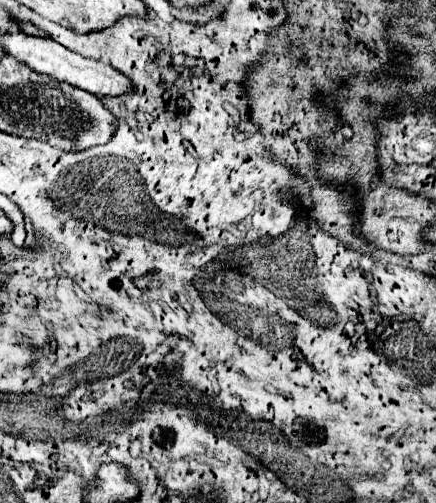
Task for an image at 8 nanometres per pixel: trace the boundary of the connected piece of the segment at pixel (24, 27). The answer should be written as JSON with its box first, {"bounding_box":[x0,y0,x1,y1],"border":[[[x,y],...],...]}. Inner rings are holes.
{"bounding_box":[17,20,51,38],"border":[[[17,20],[17,26],[19,26],[19,32],[27,34],[27,36],[39,36],[39,38],[51,38],[45,30],[41,30],[39,26],[35,26],[33,22],[29,20]]]}

